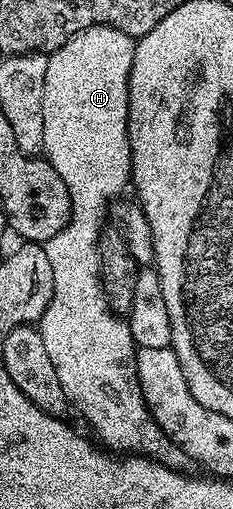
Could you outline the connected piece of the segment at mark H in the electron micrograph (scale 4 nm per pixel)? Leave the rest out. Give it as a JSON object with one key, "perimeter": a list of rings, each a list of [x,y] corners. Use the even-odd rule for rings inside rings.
{"perimeter":[[[93,25],[91,29],[85,29],[82,33],[77,33],[72,39],[68,39],[68,43],[64,43],[56,52],[48,56],[48,75],[44,75],[44,157],[45,160],[49,161],[50,166],[54,168],[56,175],[60,175],[60,179],[64,179],[64,183],[68,187],[68,195],[70,196],[70,221],[56,235],[52,235],[52,239],[44,242],[49,266],[52,267],[54,294],[52,295],[51,302],[48,303],[47,310],[44,311],[41,320],[38,321],[36,328],[42,334],[44,348],[48,351],[48,355],[52,358],[52,363],[56,367],[56,379],[60,379],[60,387],[64,387],[64,395],[67,402],[73,408],[75,405],[82,412],[83,419],[98,432],[99,438],[97,437],[97,440],[107,450],[113,451],[118,455],[146,457],[150,461],[155,461],[164,467],[176,470],[177,473],[189,474],[195,468],[194,460],[184,451],[180,451],[180,447],[176,447],[176,443],[172,443],[168,439],[168,435],[156,423],[153,413],[150,412],[150,406],[146,404],[146,400],[142,394],[142,388],[138,382],[136,359],[134,358],[136,346],[134,344],[134,336],[130,330],[129,320],[123,319],[111,309],[107,297],[103,293],[103,274],[100,272],[100,238],[98,239],[98,232],[101,231],[102,220],[106,217],[106,200],[109,197],[116,196],[125,185],[127,188],[128,182],[132,177],[130,171],[130,140],[126,132],[128,131],[128,111],[130,110],[130,104],[128,103],[128,83],[130,82],[130,68],[132,67],[132,59],[134,58],[135,44],[135,38],[124,35],[124,31],[116,31],[107,25]]]}

